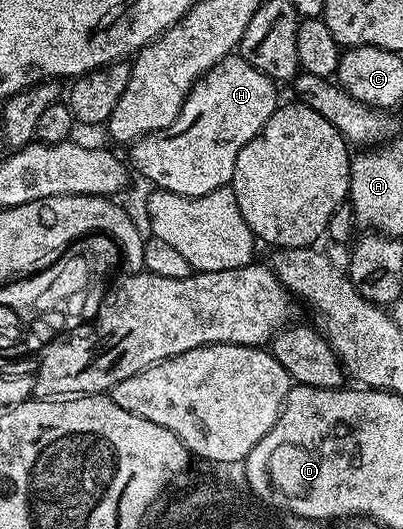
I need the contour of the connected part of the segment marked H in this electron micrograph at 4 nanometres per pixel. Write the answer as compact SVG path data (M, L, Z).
M239 54L223 58L207 74L203 74L195 82L193 89L183 102L183 110L171 126L158 132L139 138L128 149L128 163L132 171L137 172L145 180L150 180L158 189L174 192L180 196L202 196L211 194L217 188L226 187L233 179L235 162L239 158L239 150L251 142L263 130L271 114L279 107L277 100L278 85L271 78L259 74L255 66L251 66Z

